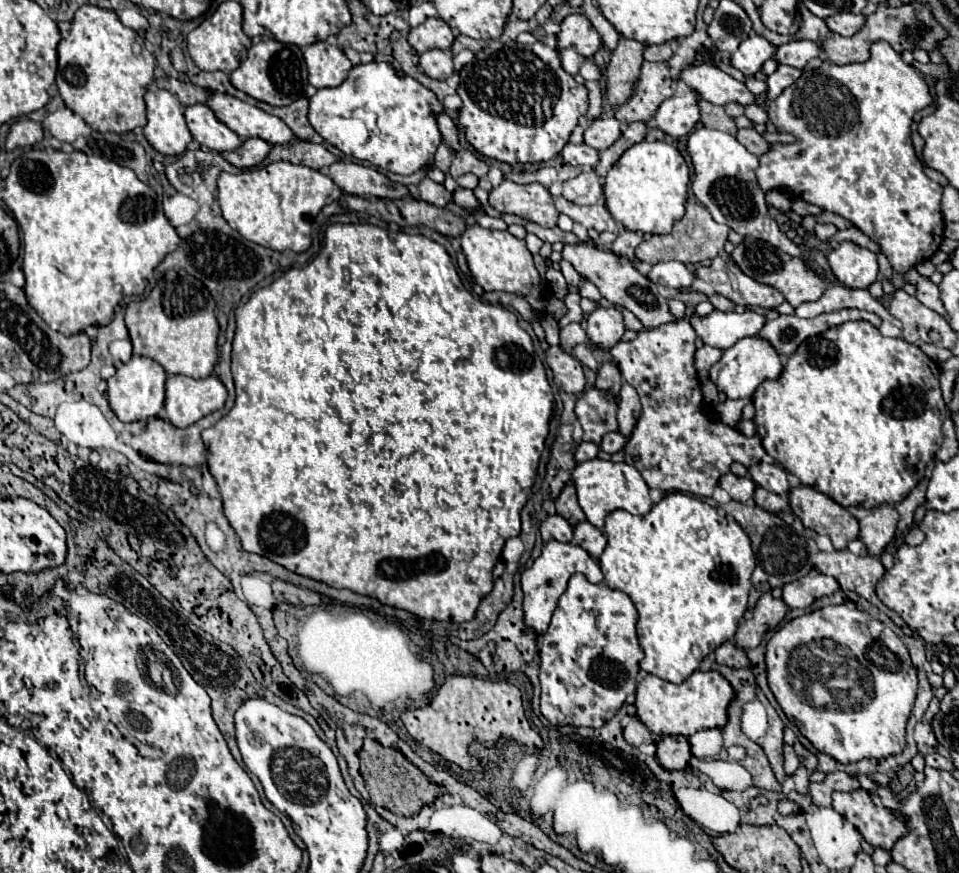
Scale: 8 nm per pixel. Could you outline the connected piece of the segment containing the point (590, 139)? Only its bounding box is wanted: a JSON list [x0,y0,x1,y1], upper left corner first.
[585,118,621,150]

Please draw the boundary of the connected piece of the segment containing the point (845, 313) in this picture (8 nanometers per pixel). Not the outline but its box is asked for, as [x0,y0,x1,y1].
[757,310,881,356]

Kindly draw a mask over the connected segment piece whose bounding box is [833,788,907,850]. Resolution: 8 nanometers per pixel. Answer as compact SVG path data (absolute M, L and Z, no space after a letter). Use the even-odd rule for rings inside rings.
M863 788L853 792L833 792L833 810L845 816L871 846L891 850L891 846L907 834L903 818L895 818L891 810L871 802L871 794Z

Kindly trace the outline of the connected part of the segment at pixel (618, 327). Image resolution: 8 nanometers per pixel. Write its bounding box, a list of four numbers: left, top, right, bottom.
[585,308,623,350]

